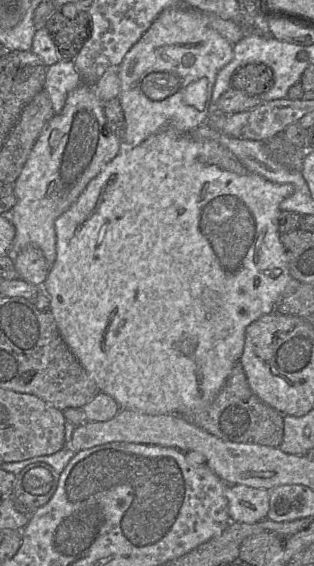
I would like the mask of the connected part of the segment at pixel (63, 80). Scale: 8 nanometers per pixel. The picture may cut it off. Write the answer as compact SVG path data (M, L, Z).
M60 59L47 67L43 89L47 91L56 114L64 107L68 93L81 84L74 60Z

